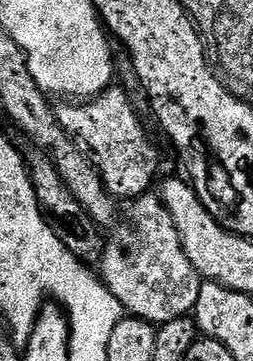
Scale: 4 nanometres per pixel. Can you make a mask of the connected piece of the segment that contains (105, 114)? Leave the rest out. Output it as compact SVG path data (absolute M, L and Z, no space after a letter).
M112 87L82 103L63 104L57 109L61 127L92 158L97 159L97 168L103 176L108 193L116 199L144 196L159 173L159 153L130 95L123 89Z

